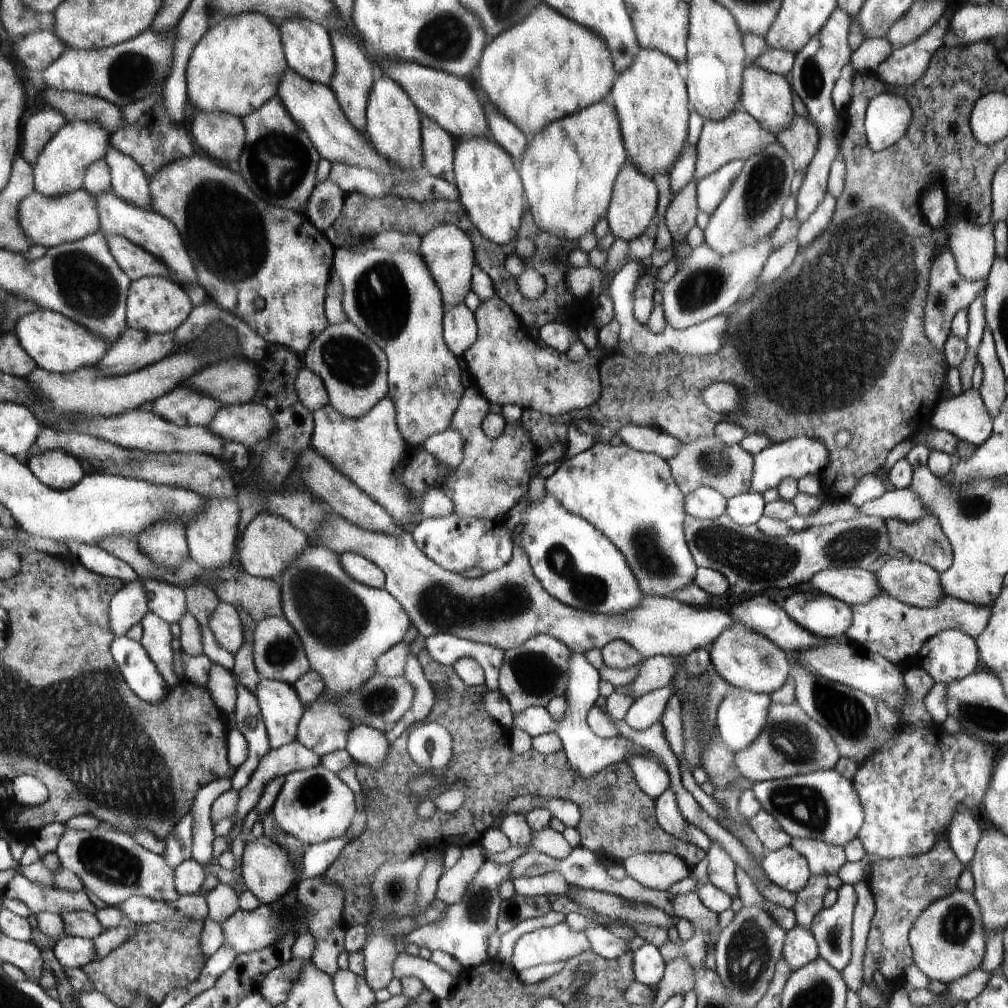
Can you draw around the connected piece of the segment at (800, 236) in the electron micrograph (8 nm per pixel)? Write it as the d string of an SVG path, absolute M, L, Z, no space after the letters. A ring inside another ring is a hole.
M826 190L824 199L820 205L814 210L814 213L802 223L799 227L798 234L795 237L798 242L798 249L808 248L822 232L830 225L832 214L836 209L837 199L832 197L832 194Z

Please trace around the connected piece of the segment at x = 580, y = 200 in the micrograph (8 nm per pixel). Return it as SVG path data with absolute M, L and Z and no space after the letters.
M611 100L598 102L581 112L555 121L538 134L529 136L518 171L521 172L522 182L525 184L526 198L529 199L536 226L547 234L572 240L578 248L578 240L588 234L600 220L600 216L604 216L609 209L609 203L613 199L614 180L617 180L627 161L628 154L620 132L620 120Z

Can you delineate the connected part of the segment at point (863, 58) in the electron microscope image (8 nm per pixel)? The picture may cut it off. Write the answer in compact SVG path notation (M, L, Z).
M866 38L860 50L852 55L855 71L868 74L875 73L881 63L892 54L893 48L885 38Z

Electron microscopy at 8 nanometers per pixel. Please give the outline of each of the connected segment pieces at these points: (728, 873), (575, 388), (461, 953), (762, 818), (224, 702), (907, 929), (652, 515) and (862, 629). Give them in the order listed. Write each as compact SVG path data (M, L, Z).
M710 840L712 844L708 846L706 854L706 866L710 882L716 888L724 890L728 896L738 895L738 885L736 881L736 865L732 858L721 849L718 842Z
M497 295L490 300L481 302L478 309L473 312L477 318L478 339L477 343L463 355L462 366L466 366L468 373L467 383L476 386L478 392L488 400L490 404L503 406L504 404L520 406L522 410L536 410L540 415L558 417L571 410L583 409L592 406L600 398L602 392L598 378L599 359L591 353L572 362L566 358L566 354L556 352L546 346L540 348L536 340L532 338L528 328L518 319L508 304L505 304Z
M485 860L482 868L476 872L474 880L470 882L466 894L462 894L460 902L448 904L439 920L418 927L402 938L406 951L415 952L420 947L430 948L431 951L442 950L456 958L464 968L474 968L489 960L486 954L486 938L490 936L490 932L497 930L499 910L502 904L499 888L506 880L513 880L512 863L496 864L492 860Z
M763 809L748 822L764 846L765 853L788 848L793 844L791 837L782 829L776 818Z
M216 666L211 671L209 688L214 692L214 698L222 710L226 710L228 716L237 714L238 682L235 674L228 668Z
M948 835L940 838L932 850L920 856L874 859L867 886L875 903L875 914L867 938L866 954L862 960L860 985L872 984L872 988L880 990L877 983L872 982L870 970L878 968L881 973L902 972L906 964L914 962L913 948L909 942L914 924L928 906L956 892L957 883L966 868L949 846Z
M622 443L610 446L595 444L592 448L561 460L560 467L545 480L546 494L556 498L570 514L580 516L592 523L629 560L634 575L646 596L668 596L690 585L697 575L697 565L686 546L683 532L685 495L674 482L668 461L655 453L642 453Z
M884 594L872 598L866 604L850 604L853 615L851 628L844 635L849 641L862 644L870 652L880 654L894 665L902 666L916 660L921 647L942 630L960 630L975 639L988 628L991 606L963 602L944 594L942 602L934 608L918 608L898 602Z

